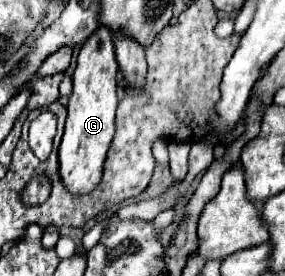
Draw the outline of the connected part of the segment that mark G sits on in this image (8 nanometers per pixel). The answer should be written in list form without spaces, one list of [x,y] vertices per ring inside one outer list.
[[[100,28],[84,42],[78,54],[78,66],[72,76],[74,92],[68,102],[66,130],[58,148],[60,178],[72,194],[90,194],[102,180],[102,166],[114,138],[114,116],[118,106],[116,72],[118,62],[114,56],[112,34],[106,28]]]

